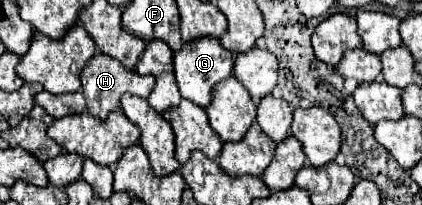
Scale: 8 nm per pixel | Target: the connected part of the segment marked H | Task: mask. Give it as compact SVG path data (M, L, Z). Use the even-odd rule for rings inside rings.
M95 54L83 68L81 72L81 90L85 94L85 102L87 102L87 112L93 114L93 116L99 116L101 120L107 118L109 112L117 110L119 108L119 98L129 92L129 94L135 94L135 96L141 96L141 98L147 98L153 90L153 76L147 74L147 76L141 76L129 68L125 68L119 60L113 60L111 56L103 56L103 54Z

